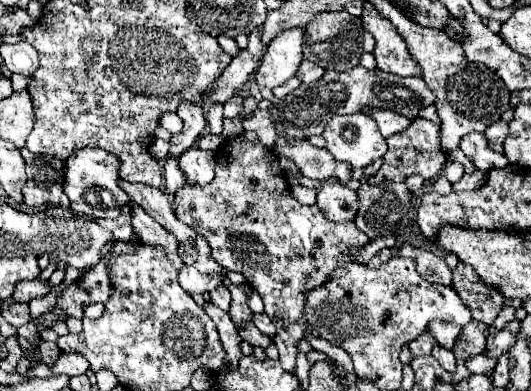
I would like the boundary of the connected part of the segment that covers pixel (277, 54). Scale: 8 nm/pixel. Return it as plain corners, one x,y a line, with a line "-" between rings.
290,28
280,32
270,44
254,72
254,82
260,88
276,88
286,84
298,70
302,62
302,42
304,28

